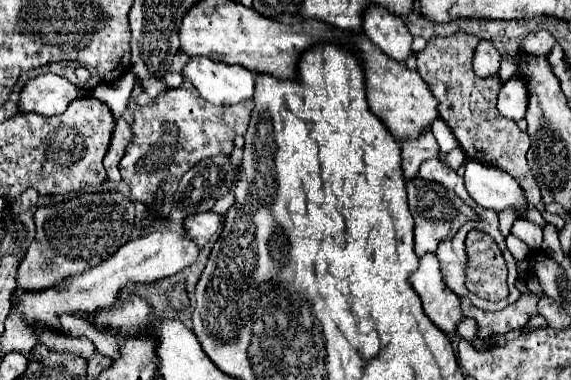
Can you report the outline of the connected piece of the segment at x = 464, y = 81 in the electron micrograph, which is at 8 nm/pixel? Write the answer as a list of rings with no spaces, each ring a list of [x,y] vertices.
[[[451,35],[451,37],[433,37],[425,51],[417,53],[417,71],[419,75],[423,77],[423,81],[429,85],[429,89],[433,91],[433,97],[439,101],[439,117],[451,127],[453,135],[457,137],[459,145],[463,147],[465,155],[469,159],[475,159],[475,161],[481,161],[485,165],[495,165],[503,171],[507,171],[511,177],[517,177],[527,201],[535,207],[539,201],[541,201],[541,193],[539,193],[539,187],[527,167],[527,151],[529,151],[529,135],[525,131],[521,131],[517,127],[515,121],[511,119],[505,119],[499,111],[497,111],[497,93],[499,93],[499,75],[493,75],[493,77],[487,77],[487,79],[481,79],[473,73],[473,67],[471,67],[471,61],[473,61],[473,53],[475,53],[475,47],[477,47],[479,39],[473,39],[473,35]]]

